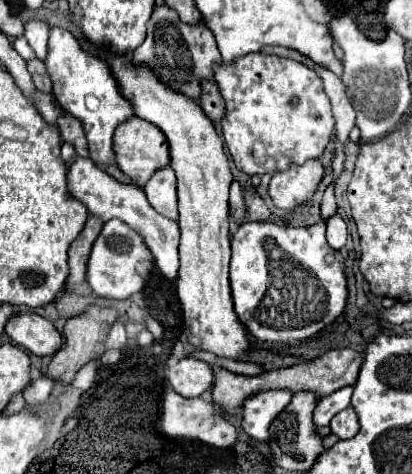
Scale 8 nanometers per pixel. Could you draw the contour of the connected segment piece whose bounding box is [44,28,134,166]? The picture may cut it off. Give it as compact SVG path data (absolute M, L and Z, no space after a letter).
M52 28L50 40L48 40L48 56L44 58L44 64L52 80L52 94L56 102L60 104L62 110L70 112L82 122L82 128L90 146L90 158L94 162L106 162L114 166L116 160L112 152L112 134L116 126L132 118L134 112L128 100L122 98L120 88L108 64L102 58L82 50L78 40L68 30L62 30L62 28Z

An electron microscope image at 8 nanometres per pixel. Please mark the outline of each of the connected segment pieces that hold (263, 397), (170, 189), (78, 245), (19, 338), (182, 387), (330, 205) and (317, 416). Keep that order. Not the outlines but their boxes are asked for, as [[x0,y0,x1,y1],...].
[[242,390,292,442],[144,166,178,220],[66,216,104,292],[4,312,62,356],[167,358,212,398],[322,186,336,220],[314,386,352,426]]

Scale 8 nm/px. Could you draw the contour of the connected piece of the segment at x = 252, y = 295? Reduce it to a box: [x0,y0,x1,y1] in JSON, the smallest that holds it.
[230,222,348,344]

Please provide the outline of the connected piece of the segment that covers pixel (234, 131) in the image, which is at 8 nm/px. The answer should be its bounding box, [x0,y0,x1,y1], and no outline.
[213,53,334,176]

